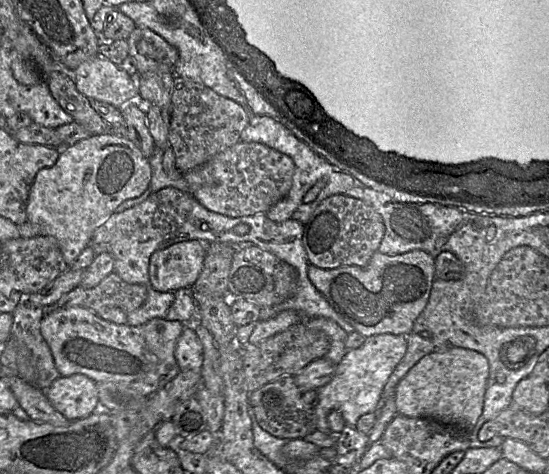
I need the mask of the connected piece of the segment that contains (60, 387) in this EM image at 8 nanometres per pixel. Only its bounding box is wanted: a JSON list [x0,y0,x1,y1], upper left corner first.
[43,374,100,421]

